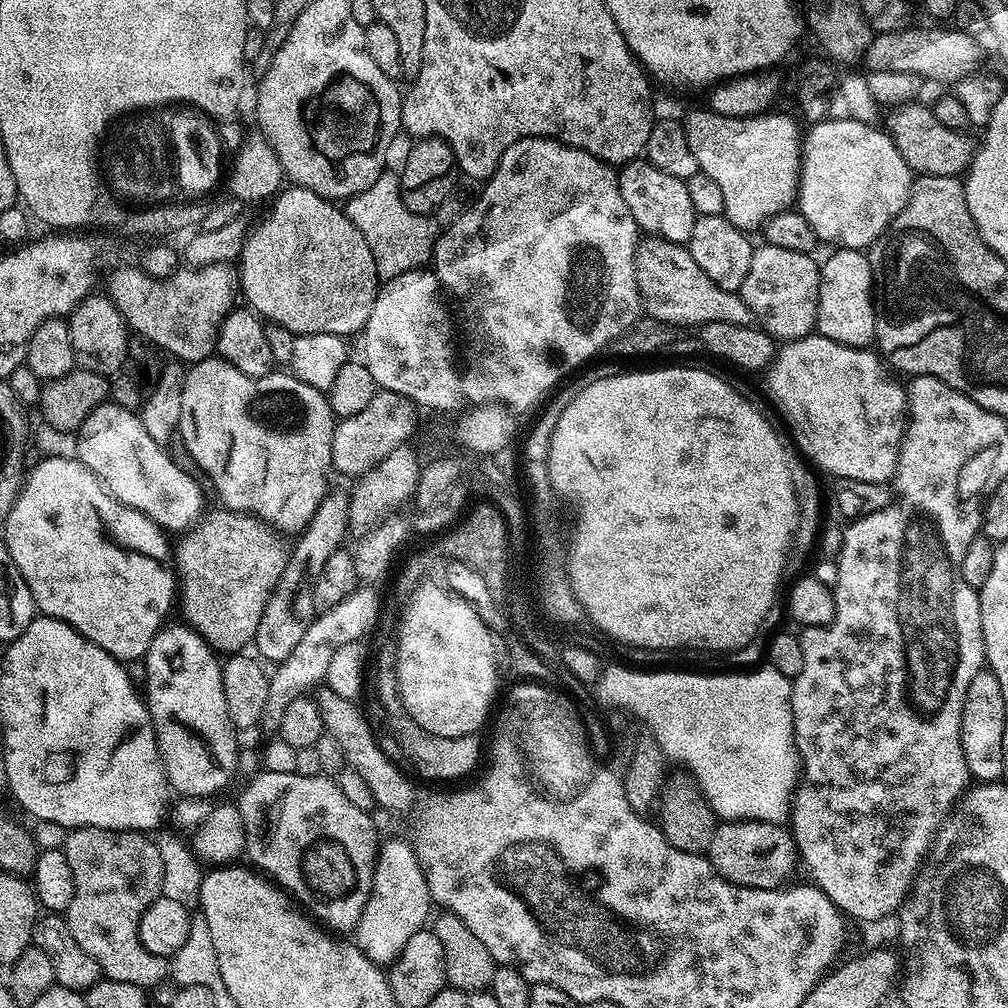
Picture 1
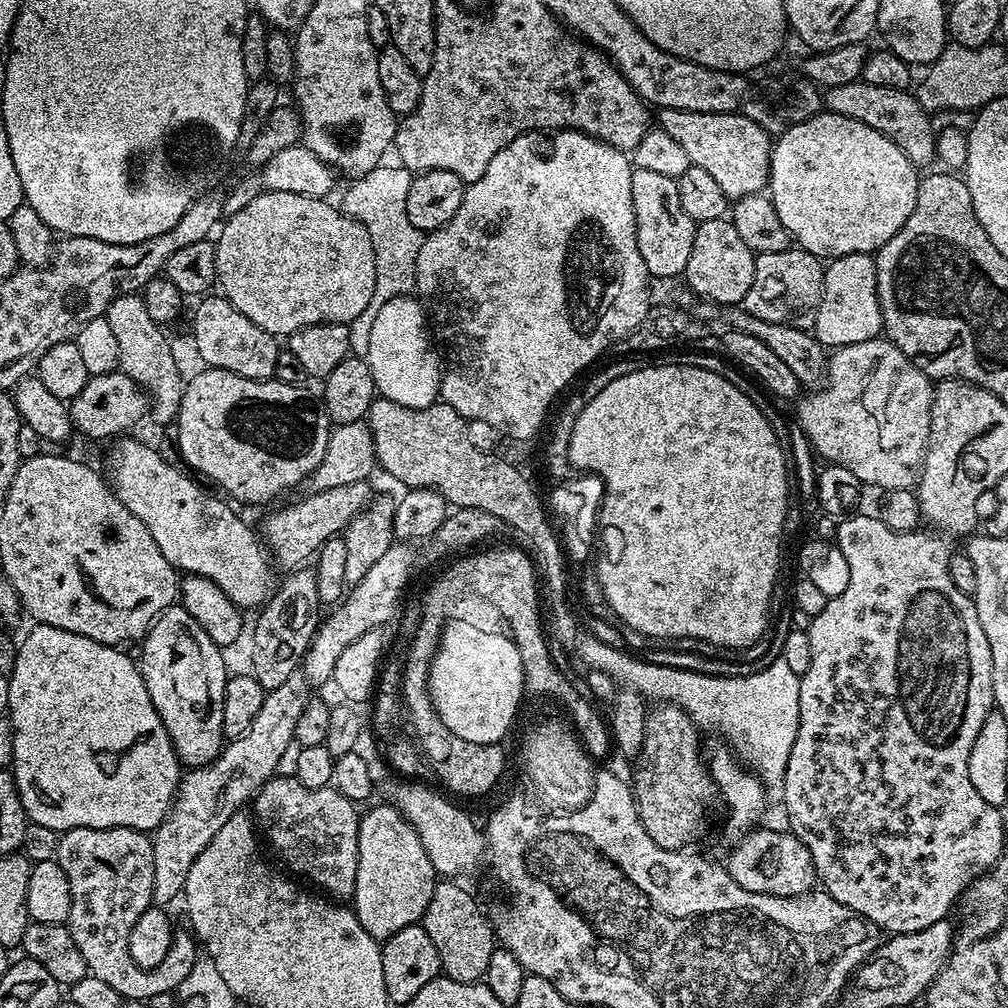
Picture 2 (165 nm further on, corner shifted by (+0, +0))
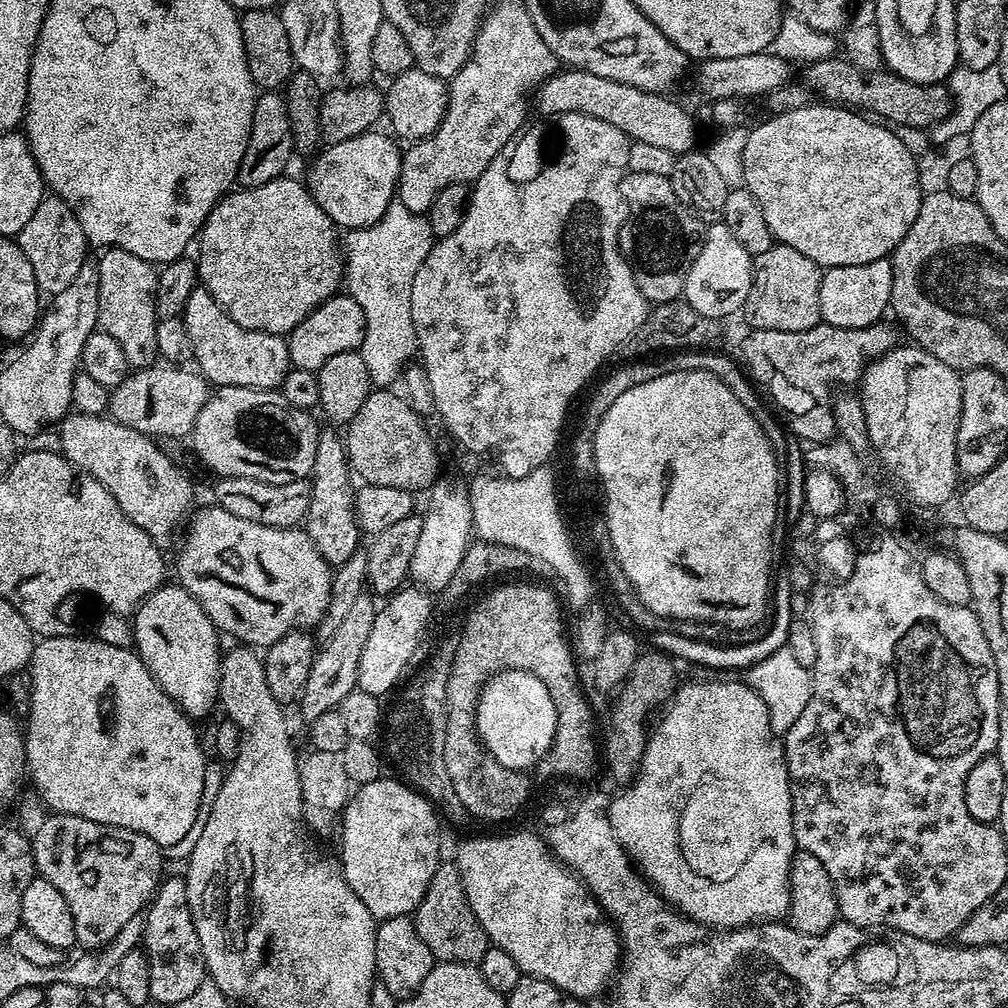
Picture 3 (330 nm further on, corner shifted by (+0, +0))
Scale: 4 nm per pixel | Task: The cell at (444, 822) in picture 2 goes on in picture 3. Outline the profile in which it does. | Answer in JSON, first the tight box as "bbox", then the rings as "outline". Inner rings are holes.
{"bbox":[454,832,622,1001],"outline":[[[508,832],[505,836],[472,836],[469,840],[464,840],[460,844],[460,849],[456,852],[454,863],[458,874],[462,874],[462,886],[466,890],[466,898],[470,902],[470,910],[478,918],[482,930],[487,934],[489,941],[495,947],[506,950],[514,962],[518,962],[521,973],[534,978],[546,978],[565,997],[575,998],[577,1000],[591,1001],[592,996],[600,996],[604,991],[609,991],[614,977],[622,964],[622,945],[620,934],[615,924],[604,914],[603,908],[592,896],[592,891],[585,886],[584,881],[572,871],[571,868],[564,867],[559,860],[552,854],[552,849],[544,843],[543,835],[532,832]]]}

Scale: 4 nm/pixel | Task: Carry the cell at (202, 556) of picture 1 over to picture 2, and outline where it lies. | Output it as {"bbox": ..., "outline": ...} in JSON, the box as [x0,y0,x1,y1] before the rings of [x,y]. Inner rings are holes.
{"bbox":[258,480,374,570],"outline":[[[368,480],[362,482],[350,482],[350,486],[334,486],[334,490],[322,490],[321,492],[312,492],[308,494],[305,500],[300,500],[297,504],[290,504],[281,512],[272,512],[264,520],[264,525],[259,525],[258,535],[267,551],[270,553],[271,559],[277,565],[288,568],[284,570],[292,570],[297,566],[303,565],[305,562],[311,561],[319,552],[320,547],[328,540],[339,537],[347,528],[348,523],[356,519],[374,499],[374,491],[372,492],[371,483]]]}

